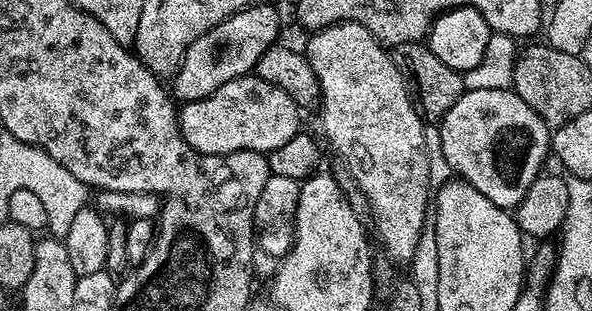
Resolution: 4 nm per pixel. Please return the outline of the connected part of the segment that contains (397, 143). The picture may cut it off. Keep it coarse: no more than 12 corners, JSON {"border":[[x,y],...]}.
{"border":[[314,32],[323,131],[410,264],[429,223],[424,120],[384,44]]}

